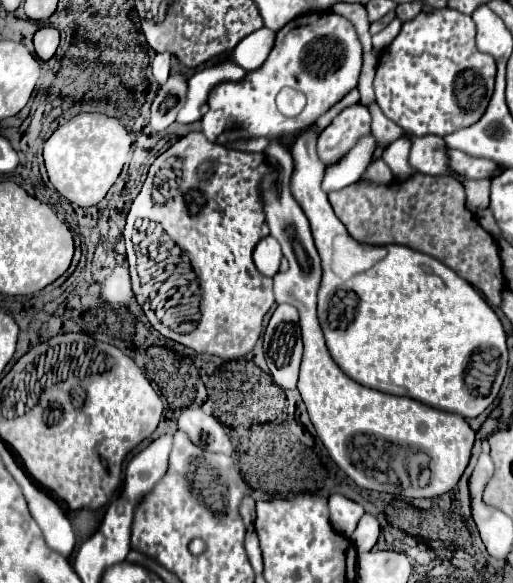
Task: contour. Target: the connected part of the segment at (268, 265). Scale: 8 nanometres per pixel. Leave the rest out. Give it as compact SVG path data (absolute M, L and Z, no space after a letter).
M271 235L263 237L255 251L253 251L253 259L255 259L255 265L257 269L267 275L267 277L273 277L277 271L279 271L279 261L281 261L283 253L281 253L281 245L277 243L277 239L273 239Z

